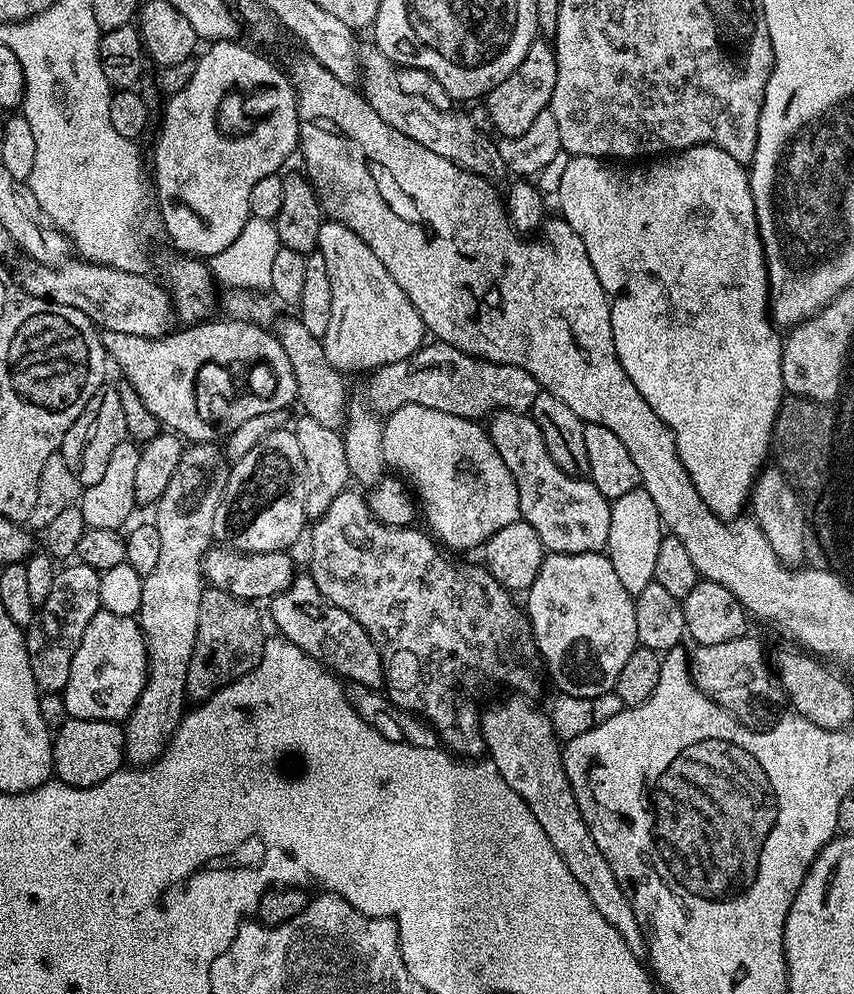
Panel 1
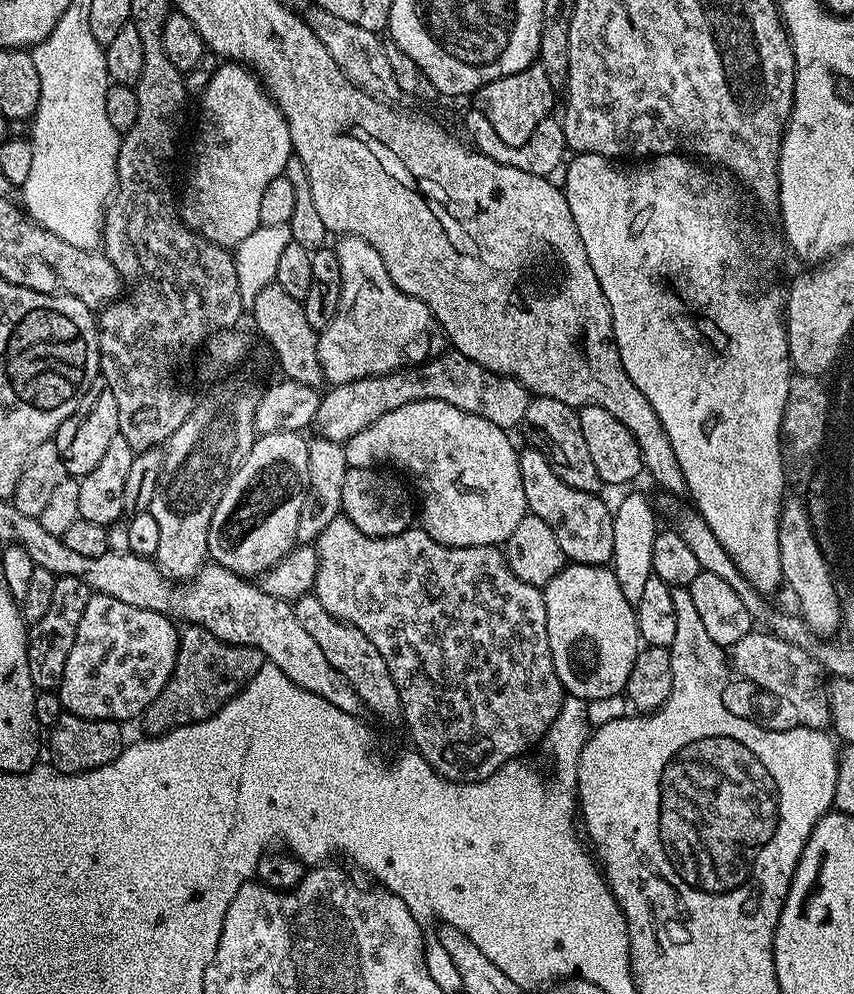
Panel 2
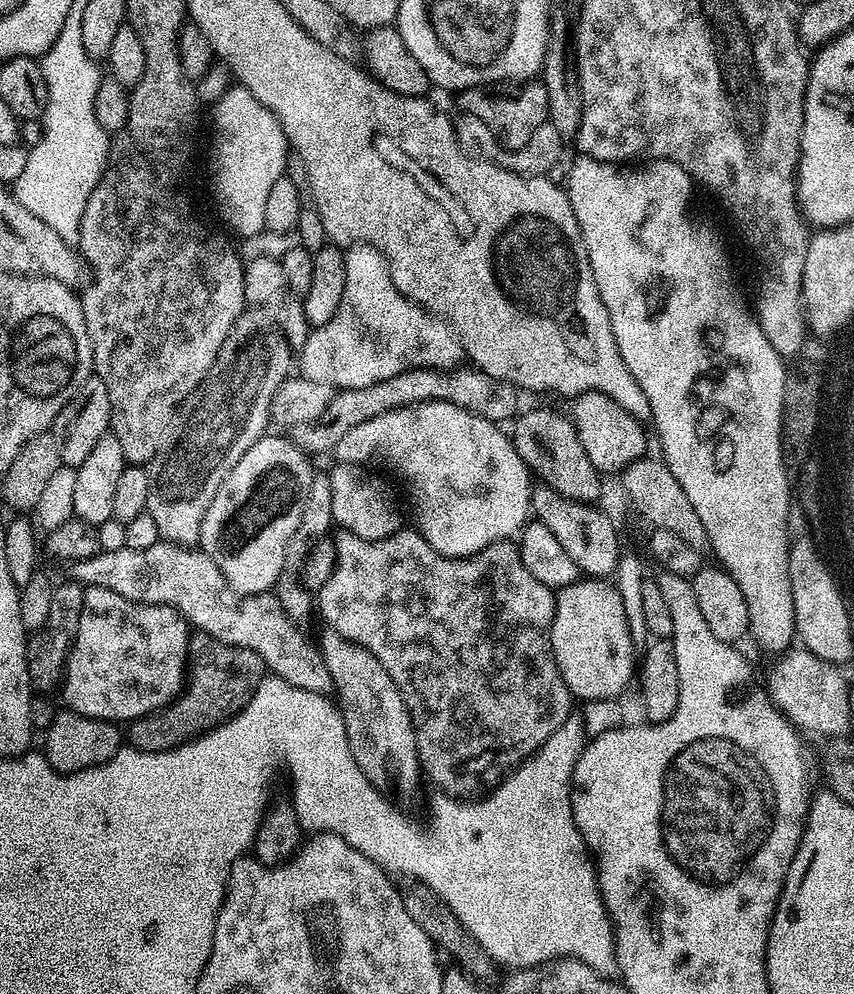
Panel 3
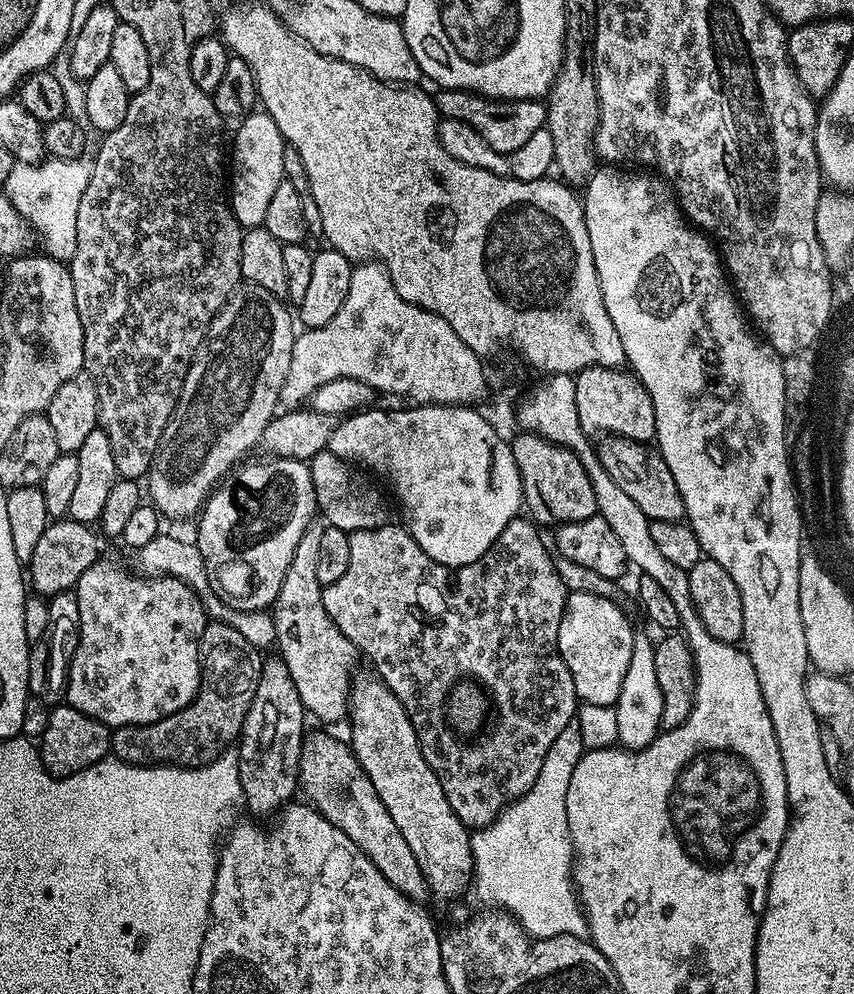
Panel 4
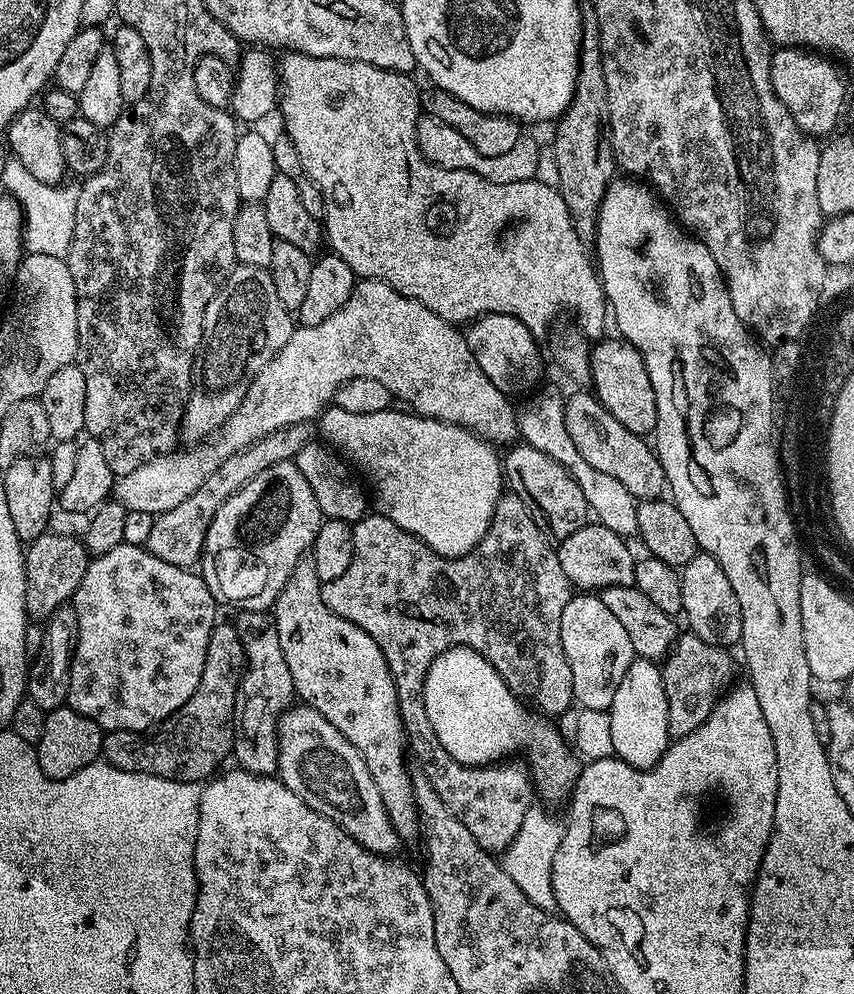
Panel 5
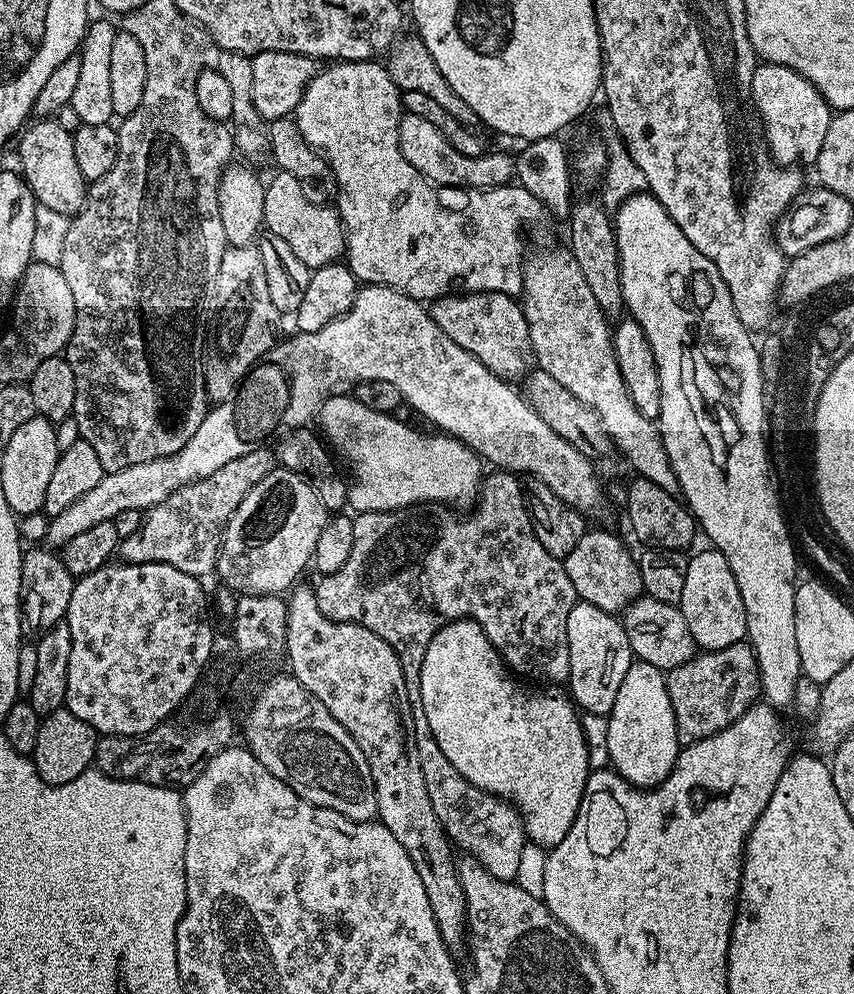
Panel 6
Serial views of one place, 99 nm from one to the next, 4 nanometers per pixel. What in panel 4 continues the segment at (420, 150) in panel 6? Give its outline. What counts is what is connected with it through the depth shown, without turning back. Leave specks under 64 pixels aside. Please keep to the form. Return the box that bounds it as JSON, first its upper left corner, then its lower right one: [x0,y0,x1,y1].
[438,118,556,180]

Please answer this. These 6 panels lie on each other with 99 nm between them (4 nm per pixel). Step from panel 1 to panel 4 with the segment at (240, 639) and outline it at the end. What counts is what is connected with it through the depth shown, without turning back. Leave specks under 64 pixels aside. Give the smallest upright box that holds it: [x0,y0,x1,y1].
[111,622,262,768]

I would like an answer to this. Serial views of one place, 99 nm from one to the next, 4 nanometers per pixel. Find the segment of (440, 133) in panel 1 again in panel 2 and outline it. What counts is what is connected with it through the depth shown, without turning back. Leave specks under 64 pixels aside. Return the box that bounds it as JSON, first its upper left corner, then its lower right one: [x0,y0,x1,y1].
[304,4,405,102]

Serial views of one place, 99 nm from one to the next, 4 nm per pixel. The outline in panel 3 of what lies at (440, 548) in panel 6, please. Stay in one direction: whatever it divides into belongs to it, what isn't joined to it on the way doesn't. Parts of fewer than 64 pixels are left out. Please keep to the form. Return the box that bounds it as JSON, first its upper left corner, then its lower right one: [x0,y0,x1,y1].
[318,530,574,798]

